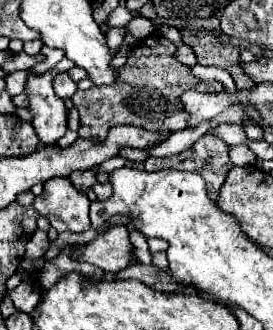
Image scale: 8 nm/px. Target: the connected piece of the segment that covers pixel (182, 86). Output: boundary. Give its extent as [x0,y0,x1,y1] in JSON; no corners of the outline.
[73,34,223,136]

